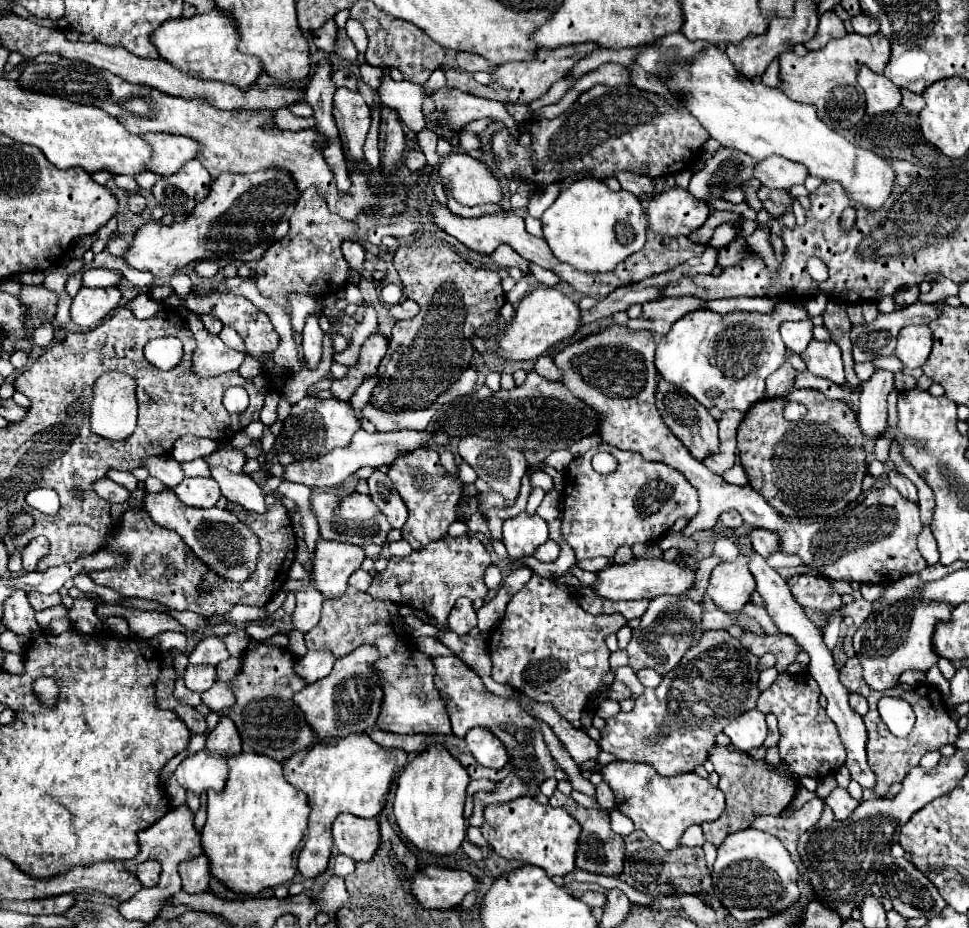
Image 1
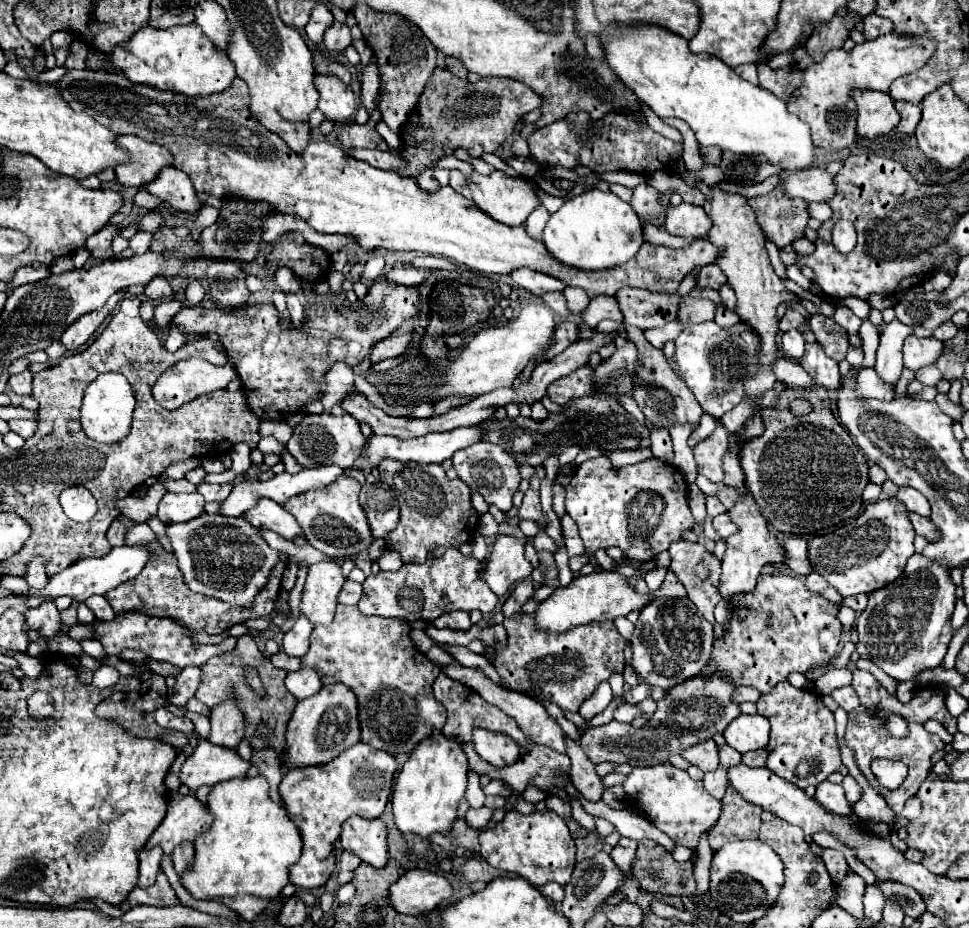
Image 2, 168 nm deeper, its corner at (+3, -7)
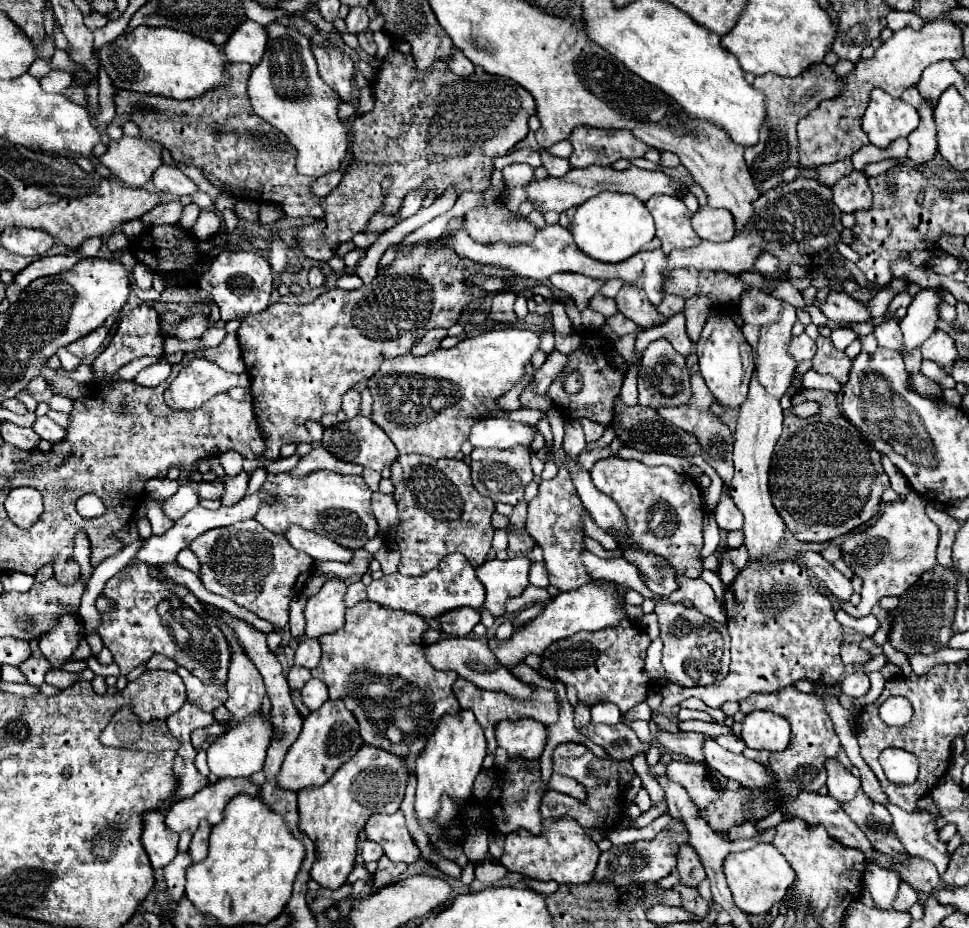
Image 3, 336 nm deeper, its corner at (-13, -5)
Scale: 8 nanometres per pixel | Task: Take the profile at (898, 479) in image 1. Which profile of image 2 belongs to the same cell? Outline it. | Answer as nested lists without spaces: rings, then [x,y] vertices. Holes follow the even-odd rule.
[[[910,512],[910,522],[912,522],[916,534],[926,536],[928,542],[932,542],[932,538],[936,538],[936,528],[932,526],[932,520],[930,520],[930,518],[922,518],[922,516]]]

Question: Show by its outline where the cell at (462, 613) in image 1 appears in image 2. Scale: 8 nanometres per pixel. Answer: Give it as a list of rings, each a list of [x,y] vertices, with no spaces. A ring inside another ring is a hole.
[[[456,610],[456,612],[448,612],[442,614],[440,618],[436,618],[436,622],[432,622],[436,628],[452,628],[452,630],[470,630],[472,622],[468,612]]]

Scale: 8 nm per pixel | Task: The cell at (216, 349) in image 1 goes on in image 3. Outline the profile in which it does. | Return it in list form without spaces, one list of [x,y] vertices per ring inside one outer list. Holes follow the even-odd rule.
[[[195,358],[180,370],[176,380],[168,386],[164,398],[168,398],[170,406],[178,406],[180,410],[194,410],[212,396],[234,388],[238,384],[238,380],[234,382],[236,376],[244,376],[240,382],[242,388],[250,386],[250,378],[246,372],[230,374],[204,358]]]

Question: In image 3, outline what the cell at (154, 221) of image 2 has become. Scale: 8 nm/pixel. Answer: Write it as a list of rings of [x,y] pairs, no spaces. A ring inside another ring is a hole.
[[[196,204],[184,206],[184,212],[182,212],[182,218],[178,220],[178,224],[184,226],[184,230],[190,230],[190,228],[194,226],[194,222],[198,220],[198,214],[200,214],[200,212],[202,212],[202,210],[200,210],[200,206],[196,206]]]

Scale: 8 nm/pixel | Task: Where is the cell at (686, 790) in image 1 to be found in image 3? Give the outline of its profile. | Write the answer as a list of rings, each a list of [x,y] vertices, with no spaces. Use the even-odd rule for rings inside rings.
[[[670,762],[668,764],[668,778],[676,780],[678,784],[682,784],[688,792],[688,796],[696,802],[696,806],[700,810],[704,810],[710,802],[714,802],[720,792],[714,790],[710,774],[706,770],[704,764],[696,764],[696,762]]]

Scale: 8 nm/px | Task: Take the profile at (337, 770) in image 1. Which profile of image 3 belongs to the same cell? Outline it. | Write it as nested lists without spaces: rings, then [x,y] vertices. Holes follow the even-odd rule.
[[[364,746],[342,764],[324,786],[298,792],[298,826],[316,846],[316,860],[310,870],[312,880],[328,890],[346,884],[348,874],[354,868],[358,832],[372,814],[394,814],[400,808],[406,778],[406,768],[398,756],[374,746]]]

